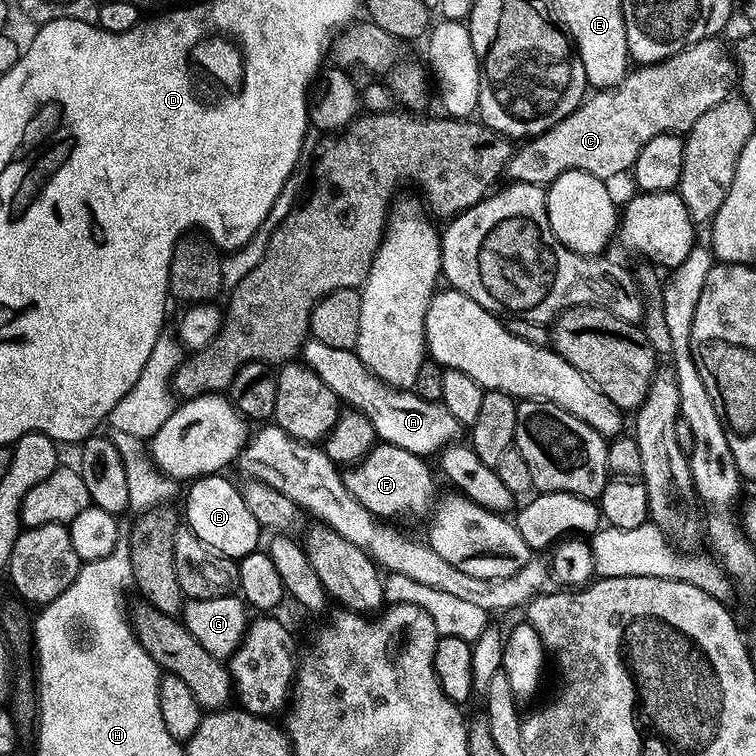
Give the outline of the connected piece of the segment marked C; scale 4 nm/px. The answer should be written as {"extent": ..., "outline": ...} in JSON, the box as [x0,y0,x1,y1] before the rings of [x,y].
{"extent":[507,38,738,186],"outline":[[[716,38],[703,40],[668,60],[629,71],[617,88],[593,91],[561,124],[543,132],[541,136],[526,140],[509,161],[507,175],[512,175],[513,181],[525,186],[549,186],[566,171],[588,172],[605,182],[611,181],[611,176],[616,176],[619,172],[627,173],[636,163],[640,148],[650,142],[650,138],[660,136],[663,132],[687,133],[706,110],[733,95],[738,69],[729,49],[727,52],[718,41]]]}

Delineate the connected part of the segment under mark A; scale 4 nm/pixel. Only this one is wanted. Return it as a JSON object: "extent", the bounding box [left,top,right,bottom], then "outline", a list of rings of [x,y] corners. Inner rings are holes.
{"extent":[302,338,464,458],"outline":[[[310,338],[307,339],[303,346],[302,358],[305,364],[318,373],[320,378],[337,394],[341,403],[344,403],[347,407],[356,408],[369,416],[379,441],[396,445],[426,458],[429,457],[428,454],[433,453],[435,455],[443,451],[449,444],[461,439],[460,434],[464,432],[464,428],[448,412],[442,401],[424,399],[411,389],[395,389],[392,385],[387,385],[377,376],[373,376],[365,371],[360,356],[354,350],[334,349],[315,338]]]}

